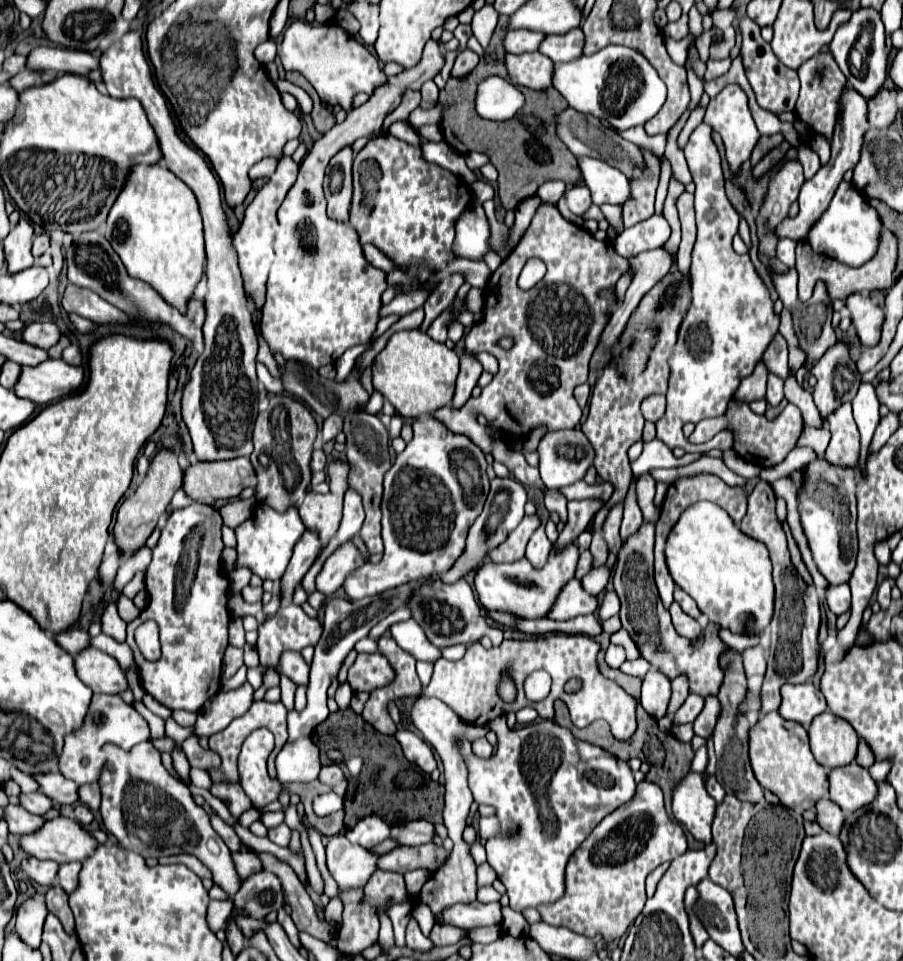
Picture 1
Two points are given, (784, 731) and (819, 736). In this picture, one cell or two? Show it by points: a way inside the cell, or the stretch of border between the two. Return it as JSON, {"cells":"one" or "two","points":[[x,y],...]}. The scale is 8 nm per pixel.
{"cells":"two","points":[[807,729],[810,750],[814,755],[815,761],[829,771]]}

